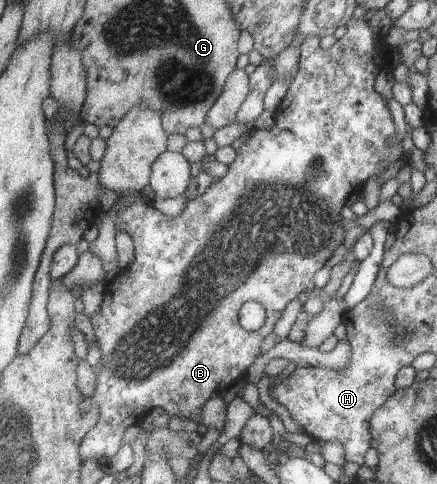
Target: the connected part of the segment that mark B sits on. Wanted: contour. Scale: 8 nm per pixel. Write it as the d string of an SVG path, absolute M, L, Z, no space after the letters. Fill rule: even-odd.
M363 17L351 18L346 25L346 33L342 38L327 49L319 45L319 37L307 37L301 47L301 65L299 73L289 85L288 91L275 112L275 123L269 130L254 130L249 139L237 149L237 159L229 166L229 171L223 179L214 180L210 187L186 205L181 215L169 216L159 211L151 200L145 196L135 198L131 205L119 211L117 215L117 231L129 233L133 238L136 247L136 254L133 263L126 267L120 276L111 284L111 289L105 294L105 301L101 306L101 311L93 315L90 319L94 325L97 335L97 343L103 353L103 369L101 369L97 379L97 393L93 397L94 403L99 404L100 419L99 423L83 438L81 455L83 459L95 459L97 464L104 467L117 455L123 447L123 435L129 427L139 424L142 417L151 409L161 407L165 409L171 417L183 417L201 422L204 406L209 399L217 393L224 393L237 382L246 380L246 375L250 367L254 365L259 356L264 354L263 341L267 339L269 333L275 335L275 327L285 309L289 307L291 301L297 297L309 296L318 292L313 284L313 275L323 269L323 266L333 251L343 245L346 227L343 225L343 207L352 193L360 194L363 187L371 177L383 173L389 165L397 163L403 157L403 145L397 141L397 125L393 117L389 104L377 93L375 89L375 79L382 70L375 61L381 57L381 45L377 39L377 33L369 27L369 23ZM250 301L261 301L269 313L269 324L259 331L247 331L243 329L239 319L239 311L245 303Z

